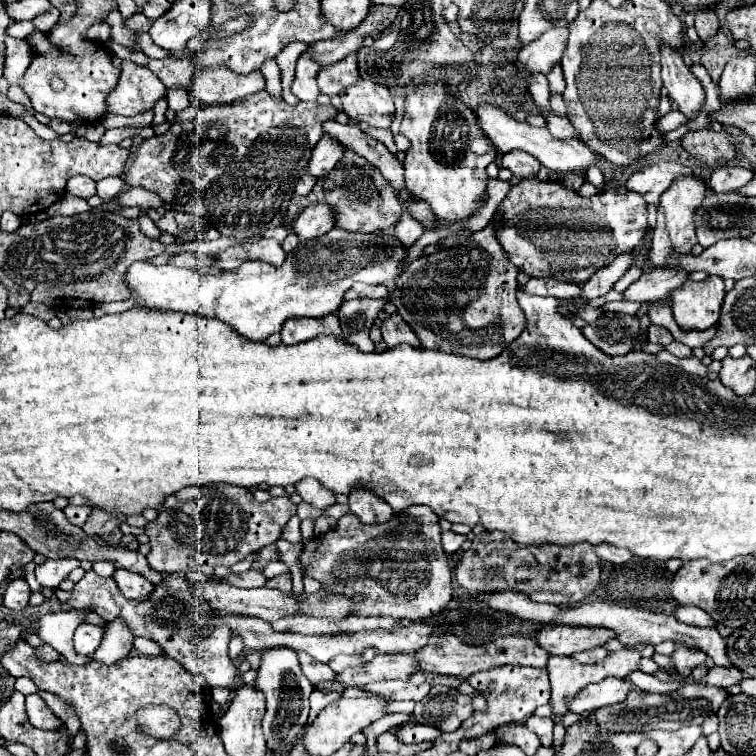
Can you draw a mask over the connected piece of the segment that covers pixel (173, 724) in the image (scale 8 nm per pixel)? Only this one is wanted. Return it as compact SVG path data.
M149 706L137 712L139 728L159 740L173 738L179 732L179 716L173 708L167 706Z

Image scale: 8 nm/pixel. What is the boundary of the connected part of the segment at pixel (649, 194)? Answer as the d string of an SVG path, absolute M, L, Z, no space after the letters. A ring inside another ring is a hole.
M659 162L635 172L627 182L627 190L641 194L647 204L657 206L667 186L671 186L671 182L677 176L689 176L689 174L691 170L681 166L679 162Z

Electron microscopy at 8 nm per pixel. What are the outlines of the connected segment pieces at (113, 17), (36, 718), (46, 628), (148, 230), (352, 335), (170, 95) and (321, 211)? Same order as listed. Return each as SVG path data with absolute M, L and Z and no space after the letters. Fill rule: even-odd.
M113 10L113 12L107 16L107 20L109 20L109 26L111 26L111 38L115 38L115 42L121 44L121 46L125 46L127 50L135 52L135 50L137 50L137 38L135 38L135 34L125 26L125 22L123 22L119 10Z
M39 694L27 696L27 716L29 722L41 730L59 730L63 728L63 722L47 708L45 700Z
M91 606L83 608L83 612L71 610L71 612L57 612L57 614L41 616L37 634L39 634L41 640L45 640L49 646L53 646L71 664L87 664L87 662L93 660L93 656L75 654L75 650L73 650L73 632L87 618L89 612L93 612Z
M143 210L143 216L139 216L139 220L141 220L141 230L143 230L143 234L147 234L147 236L151 236L151 238L159 238L159 236L161 236L161 230L153 224L153 220L147 216L145 210Z
M369 298L345 300L341 308L337 310L343 338L359 346L361 352L375 350L375 344L369 338L369 330L371 330L375 316L383 312L383 306L385 306L383 300L369 300Z
M173 88L167 92L167 100L169 100L169 108L175 112L181 112L189 106L189 94L181 88Z
M311 204L303 208L301 214L293 220L291 230L299 240L313 240L327 234L333 226L333 212L325 204Z

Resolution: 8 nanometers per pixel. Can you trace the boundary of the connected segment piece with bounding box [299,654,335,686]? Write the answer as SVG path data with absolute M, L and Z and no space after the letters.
M299 654L299 662L301 662L303 674L307 676L307 680L313 686L319 684L319 682L325 682L325 680L333 680L335 678L335 672L327 664L321 664L317 660L311 660L307 654Z

